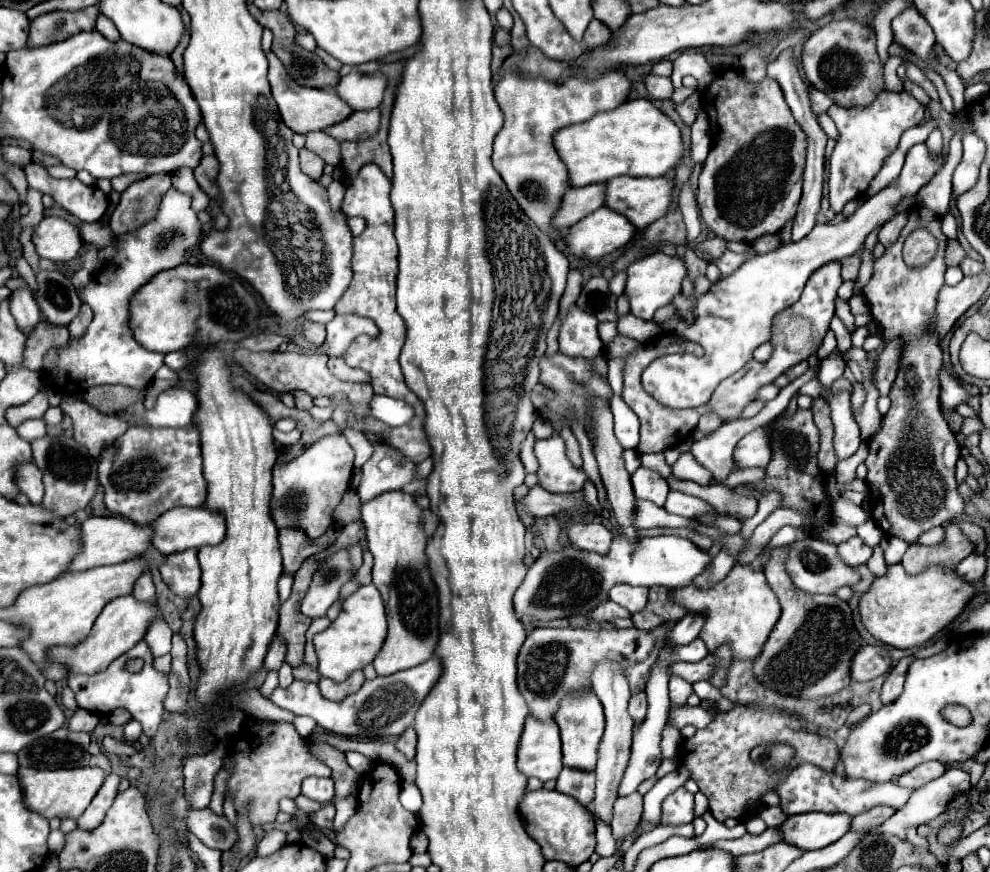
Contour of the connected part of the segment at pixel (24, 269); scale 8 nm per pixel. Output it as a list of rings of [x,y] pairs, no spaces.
[[[23,257],[16,261],[15,266],[19,275],[28,281],[27,284],[32,288],[32,294],[35,297],[36,292],[38,291],[38,284],[34,271]]]

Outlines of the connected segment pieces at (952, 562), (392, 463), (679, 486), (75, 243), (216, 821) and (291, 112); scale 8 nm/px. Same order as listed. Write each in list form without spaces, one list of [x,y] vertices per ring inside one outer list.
[[[946,526],[946,542],[942,546],[922,546],[912,544],[904,558],[902,566],[908,574],[920,574],[926,568],[940,566],[944,570],[954,570],[958,562],[962,562],[966,556],[972,554],[972,548],[968,546],[968,540],[956,526]]]
[[[374,440],[374,456],[362,466],[362,472],[364,476],[356,486],[360,504],[370,502],[378,494],[400,490],[400,486],[412,480],[414,464],[408,462],[408,458],[402,456],[398,450]]]
[[[668,478],[668,482],[670,482],[670,490],[678,490],[684,494],[696,496],[700,500],[706,500],[722,516],[752,518],[756,514],[756,500],[740,496],[728,486],[720,486],[720,484],[700,486],[696,482],[680,480],[680,478]]]
[[[46,216],[38,224],[32,242],[40,258],[48,258],[54,262],[70,262],[82,248],[78,228],[58,216]]]
[[[210,808],[206,810],[188,810],[186,814],[186,828],[200,838],[202,844],[216,850],[228,850],[234,840],[236,832],[232,824],[224,816],[216,816]]]
[[[272,52],[268,54],[268,62],[270,62],[268,82],[272,88],[272,96],[278,104],[284,124],[290,130],[294,130],[296,134],[308,134],[312,130],[322,130],[324,126],[332,126],[336,122],[342,122],[352,112],[352,108],[344,100],[340,100],[334,92],[320,90],[320,88],[308,88],[308,86],[300,86],[296,82],[292,82],[292,78],[288,78],[288,72],[284,70],[282,62]]]

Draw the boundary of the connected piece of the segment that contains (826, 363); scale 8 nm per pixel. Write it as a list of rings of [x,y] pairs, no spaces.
[[[835,349],[828,358],[824,358],[824,360],[820,362],[818,380],[820,380],[822,388],[824,388],[824,394],[822,394],[820,398],[826,398],[826,396],[828,396],[834,380],[838,380],[838,378],[842,376],[844,368],[846,368],[846,362],[840,358],[840,352],[837,349]]]

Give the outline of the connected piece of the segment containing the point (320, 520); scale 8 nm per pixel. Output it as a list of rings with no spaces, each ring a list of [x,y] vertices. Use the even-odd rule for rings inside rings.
[[[342,434],[320,438],[304,454],[290,464],[274,466],[274,492],[272,492],[272,518],[278,528],[298,526],[304,528],[308,538],[318,538],[326,532],[332,520],[332,510],[348,488],[354,470],[354,450]]]

